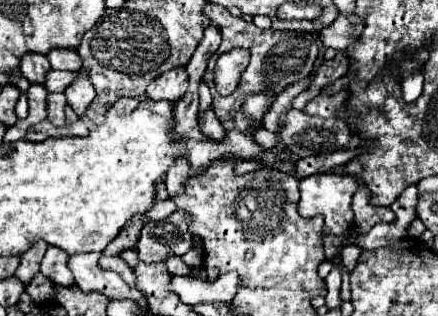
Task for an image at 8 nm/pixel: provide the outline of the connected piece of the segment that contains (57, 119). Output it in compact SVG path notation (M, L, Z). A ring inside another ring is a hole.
M50 94L48 96L48 120L54 126L66 126L64 120L64 106L66 106L66 96L64 94Z

